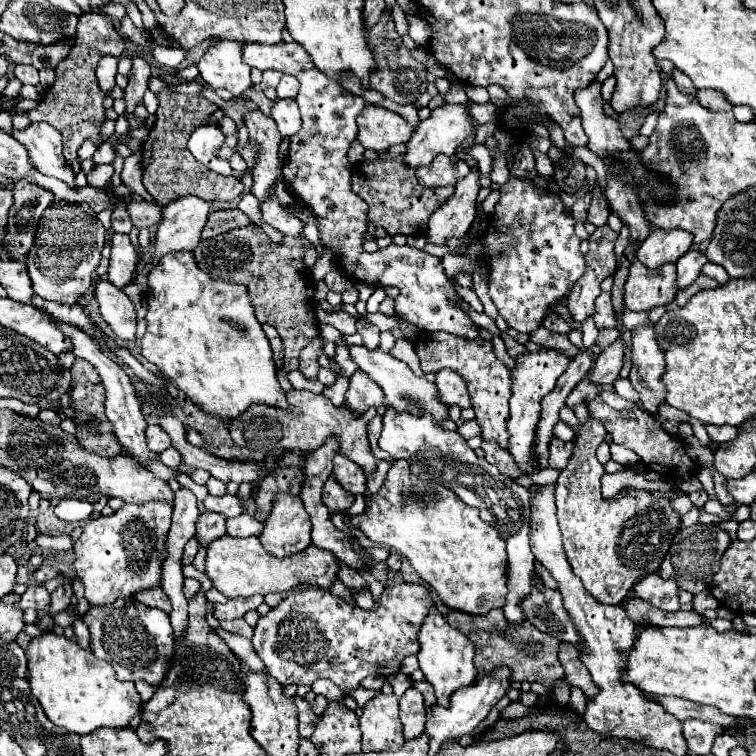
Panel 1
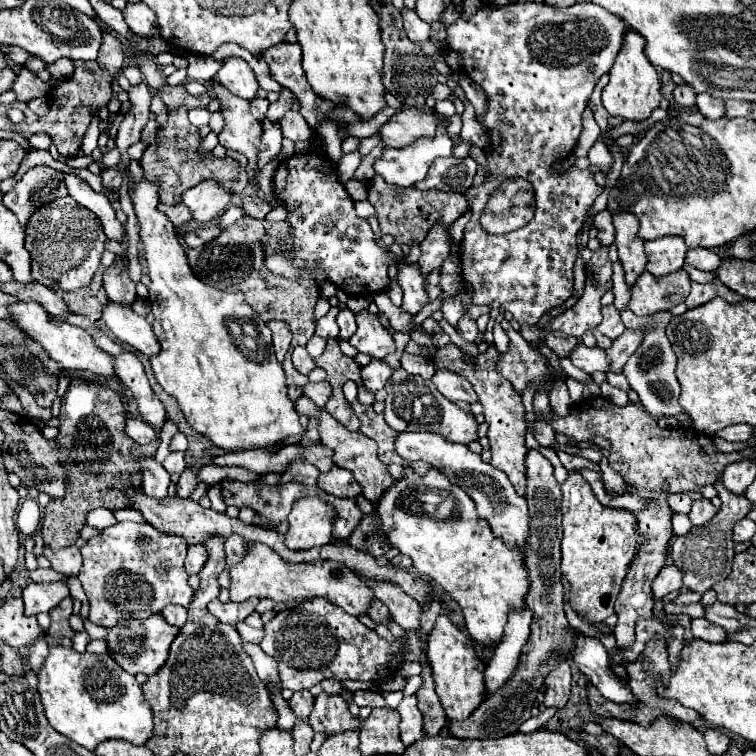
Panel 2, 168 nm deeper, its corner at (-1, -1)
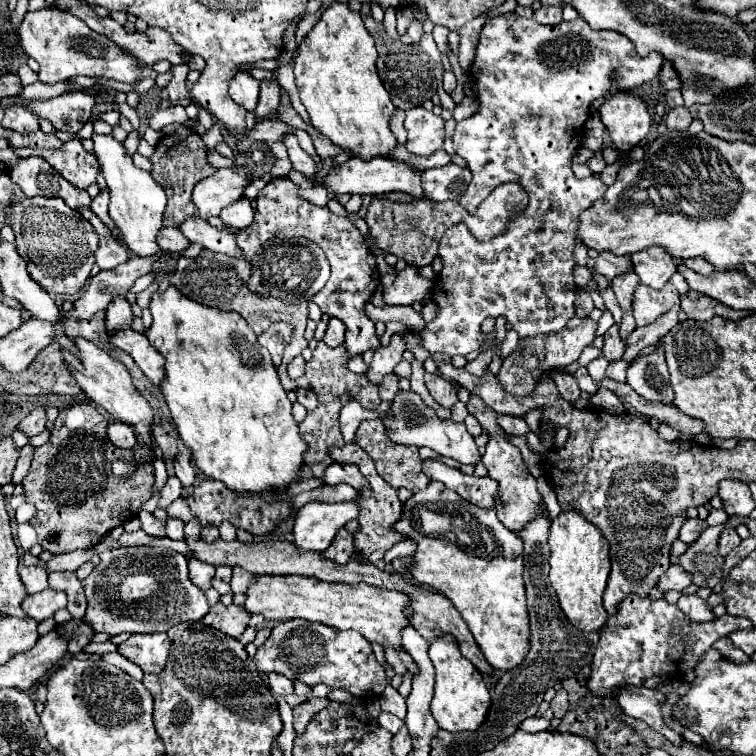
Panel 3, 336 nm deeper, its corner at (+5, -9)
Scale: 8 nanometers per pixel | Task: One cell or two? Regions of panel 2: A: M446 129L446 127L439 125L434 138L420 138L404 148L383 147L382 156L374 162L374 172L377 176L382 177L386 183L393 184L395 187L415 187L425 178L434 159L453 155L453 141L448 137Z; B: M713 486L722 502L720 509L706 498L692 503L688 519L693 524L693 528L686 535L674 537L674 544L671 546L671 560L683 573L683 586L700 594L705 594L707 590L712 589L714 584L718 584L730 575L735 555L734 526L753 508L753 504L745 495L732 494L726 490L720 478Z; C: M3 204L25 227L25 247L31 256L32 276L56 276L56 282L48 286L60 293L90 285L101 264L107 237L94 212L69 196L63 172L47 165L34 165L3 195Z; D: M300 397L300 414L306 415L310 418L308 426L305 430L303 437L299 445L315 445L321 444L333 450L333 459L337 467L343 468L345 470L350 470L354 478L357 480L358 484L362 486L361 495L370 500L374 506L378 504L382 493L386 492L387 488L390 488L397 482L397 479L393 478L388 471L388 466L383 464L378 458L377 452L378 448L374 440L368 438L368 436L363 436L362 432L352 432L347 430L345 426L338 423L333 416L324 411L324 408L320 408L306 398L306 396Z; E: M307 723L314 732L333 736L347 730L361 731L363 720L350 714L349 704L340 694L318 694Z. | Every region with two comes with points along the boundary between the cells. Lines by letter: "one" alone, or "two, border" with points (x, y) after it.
A: one
B: two, border (719, 509), (707, 522), (693, 527)
C: two, border (68, 196), (57, 197), (40, 206), (29, 217), (24, 224), (25, 226)
D: two, border (309, 417), (314, 416), (317, 419), (319, 443)
E: one

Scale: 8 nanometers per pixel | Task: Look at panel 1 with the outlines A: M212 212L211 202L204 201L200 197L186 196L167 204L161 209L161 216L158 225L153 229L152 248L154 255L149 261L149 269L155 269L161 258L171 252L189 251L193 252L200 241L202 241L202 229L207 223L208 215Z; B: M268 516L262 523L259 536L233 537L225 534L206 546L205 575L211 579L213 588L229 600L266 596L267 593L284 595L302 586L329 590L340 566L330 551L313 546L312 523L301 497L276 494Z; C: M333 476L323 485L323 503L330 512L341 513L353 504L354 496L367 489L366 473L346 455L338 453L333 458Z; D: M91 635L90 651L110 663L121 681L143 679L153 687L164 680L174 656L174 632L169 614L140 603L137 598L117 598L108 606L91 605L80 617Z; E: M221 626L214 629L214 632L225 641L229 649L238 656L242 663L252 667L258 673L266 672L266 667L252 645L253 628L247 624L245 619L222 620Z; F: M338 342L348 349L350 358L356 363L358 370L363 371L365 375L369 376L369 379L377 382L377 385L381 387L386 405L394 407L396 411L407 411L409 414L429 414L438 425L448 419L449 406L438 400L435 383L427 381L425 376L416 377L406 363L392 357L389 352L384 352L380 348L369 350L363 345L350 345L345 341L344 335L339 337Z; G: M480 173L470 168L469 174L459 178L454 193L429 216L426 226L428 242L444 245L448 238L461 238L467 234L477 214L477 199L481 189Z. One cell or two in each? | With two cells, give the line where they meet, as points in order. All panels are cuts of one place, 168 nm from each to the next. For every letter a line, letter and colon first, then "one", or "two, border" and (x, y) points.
A: one
B: two, border (259, 536), (260, 544), (274, 556), (280, 557), (294, 554), (312, 544)
C: two, border (333, 475), (342, 486), (353, 496)
D: one
E: two, border (220, 627), (235, 633), (249, 638)
F: one
G: one

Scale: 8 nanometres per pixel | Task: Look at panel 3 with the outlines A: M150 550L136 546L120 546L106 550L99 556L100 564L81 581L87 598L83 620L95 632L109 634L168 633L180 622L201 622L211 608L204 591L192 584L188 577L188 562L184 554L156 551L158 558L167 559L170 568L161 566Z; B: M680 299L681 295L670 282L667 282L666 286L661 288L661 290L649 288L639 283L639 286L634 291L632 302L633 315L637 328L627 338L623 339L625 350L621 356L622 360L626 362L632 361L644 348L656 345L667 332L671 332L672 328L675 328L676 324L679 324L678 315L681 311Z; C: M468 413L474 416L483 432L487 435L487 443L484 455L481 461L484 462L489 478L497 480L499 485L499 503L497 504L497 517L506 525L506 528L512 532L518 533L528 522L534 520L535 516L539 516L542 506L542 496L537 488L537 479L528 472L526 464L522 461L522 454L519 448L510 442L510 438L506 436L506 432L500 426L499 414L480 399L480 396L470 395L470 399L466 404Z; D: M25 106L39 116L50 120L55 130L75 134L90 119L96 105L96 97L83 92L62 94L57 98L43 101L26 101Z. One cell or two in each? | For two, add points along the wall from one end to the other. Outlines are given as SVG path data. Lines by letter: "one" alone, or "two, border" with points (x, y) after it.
A: one
B: two, border (679, 305), (677, 304), (650, 323), (637, 327)
C: one
D: one

